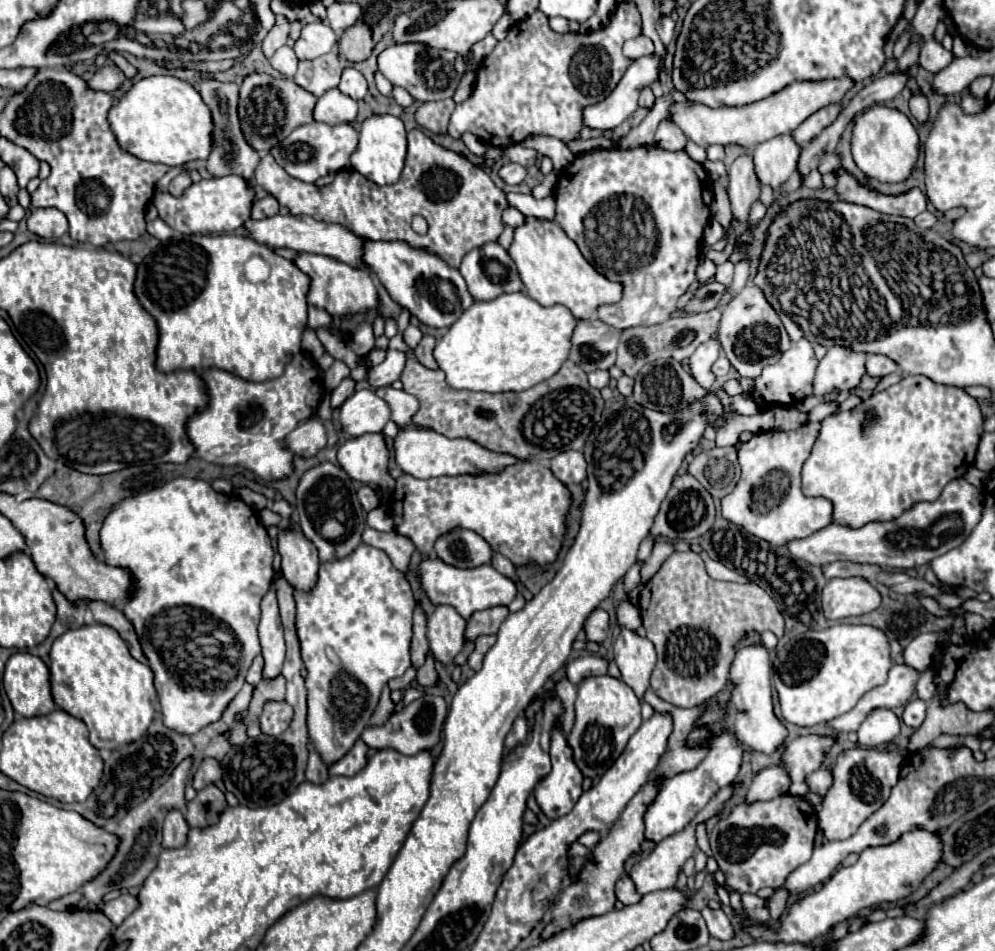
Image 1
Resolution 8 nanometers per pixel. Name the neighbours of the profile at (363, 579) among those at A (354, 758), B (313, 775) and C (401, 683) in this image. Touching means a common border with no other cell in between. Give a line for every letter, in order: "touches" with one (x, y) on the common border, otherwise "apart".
A: touches (345, 753)
B: touches (318, 752)
C: touches (398, 676)

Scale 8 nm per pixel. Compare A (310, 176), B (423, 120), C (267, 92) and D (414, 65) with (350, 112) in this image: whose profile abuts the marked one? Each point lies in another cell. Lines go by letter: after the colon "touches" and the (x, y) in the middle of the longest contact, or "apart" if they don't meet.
A: touches (332, 125)
B: apart
C: touches (313, 109)
D: apart

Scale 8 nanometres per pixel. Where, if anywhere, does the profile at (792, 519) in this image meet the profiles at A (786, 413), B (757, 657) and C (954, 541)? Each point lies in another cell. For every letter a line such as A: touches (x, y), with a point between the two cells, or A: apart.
A: touches (791, 430)
B: apart
C: touches (810, 534)

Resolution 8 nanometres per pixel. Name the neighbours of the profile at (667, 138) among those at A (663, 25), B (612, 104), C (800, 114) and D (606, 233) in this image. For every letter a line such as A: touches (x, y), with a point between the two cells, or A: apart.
A: apart
B: apart
C: touches (679, 128)
D: touches (667, 149)

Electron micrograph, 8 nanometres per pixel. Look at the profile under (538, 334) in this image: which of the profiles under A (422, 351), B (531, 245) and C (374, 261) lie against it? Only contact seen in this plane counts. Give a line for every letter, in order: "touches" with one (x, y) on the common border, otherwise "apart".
A: touches (433, 355)
B: touches (551, 305)
C: touches (461, 315)

